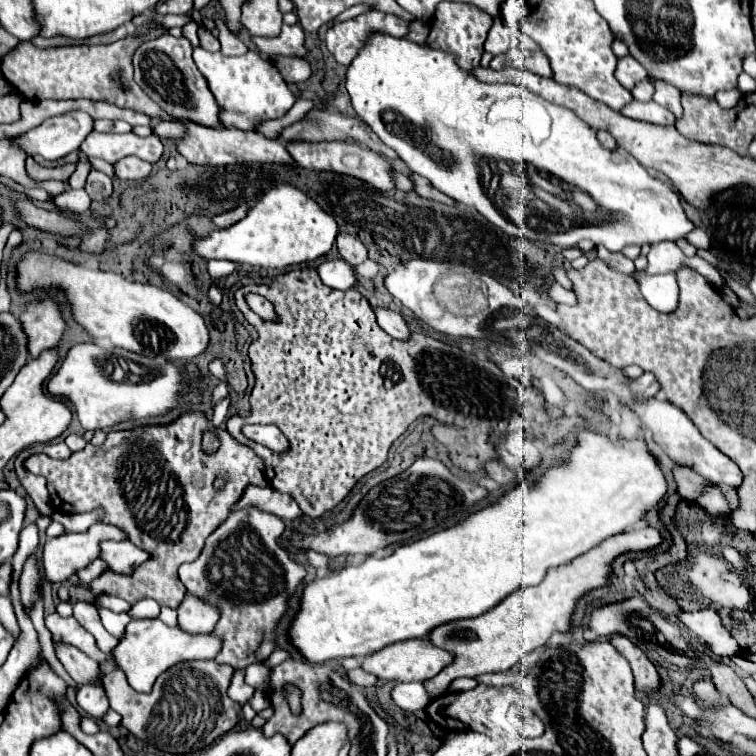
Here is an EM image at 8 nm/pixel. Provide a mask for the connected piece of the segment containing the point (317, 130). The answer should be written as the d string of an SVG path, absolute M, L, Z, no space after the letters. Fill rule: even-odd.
M309 111L305 119L299 123L293 123L285 129L281 129L279 139L289 141L333 141L333 139L357 139L361 145L385 155L395 157L395 151L381 143L373 131L369 131L369 125L363 123L359 117L343 117L329 111Z

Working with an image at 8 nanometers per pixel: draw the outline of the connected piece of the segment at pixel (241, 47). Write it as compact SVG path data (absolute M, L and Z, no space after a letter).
M219 23L219 41L221 41L221 53L223 55L247 53L247 45L241 39L235 39L235 35L223 23Z

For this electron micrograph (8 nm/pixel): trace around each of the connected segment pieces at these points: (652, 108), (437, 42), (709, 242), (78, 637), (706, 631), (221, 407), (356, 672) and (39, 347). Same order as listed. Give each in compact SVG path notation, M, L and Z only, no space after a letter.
M633 101L633 103L629 103L629 107L623 107L621 113L627 115L627 117L631 117L631 119L655 123L655 125L661 125L661 127L675 125L675 115L669 109L657 105L655 101L649 101L649 103Z
M441 1L435 11L435 21L431 25L431 33L427 37L429 49L441 49L455 57L457 65L465 71L471 71L479 65L479 59L483 55L483 43L487 39L487 31L491 29L493 19L489 13L477 9L469 3L455 3L455 1Z
M693 229L689 235L687 235L687 241L691 241L697 249L711 249L713 247L713 239L709 239L707 233L703 233L703 229Z
M51 613L45 617L45 627L51 631L55 643L75 645L78 649L97 662L105 660L105 654L96 645L93 635L89 635L75 617L61 617L59 613Z
M703 609L703 611L693 611L693 613L679 613L679 619L685 623L687 629L691 629L695 635L699 635L703 641L707 641L715 655L729 657L739 651L737 641L723 627L723 623L715 611Z
M227 395L227 397L223 397L221 401L219 401L219 405L215 405L215 411L213 411L213 425L223 425L225 423L225 417L227 417L227 409L229 409L229 405L231 405L231 395Z
M353 669L353 671L347 671L347 679L359 687L373 687L377 683L377 677L371 675L371 673L365 673L361 669Z
M45 299L39 303L31 303L21 315L21 329L27 335L27 351L31 359L37 359L43 351L57 347L65 323L61 319L57 301Z

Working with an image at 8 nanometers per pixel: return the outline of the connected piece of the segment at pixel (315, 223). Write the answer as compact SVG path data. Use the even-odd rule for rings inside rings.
M277 185L241 221L227 229L215 229L205 237L195 237L191 249L203 259L227 259L251 267L285 269L325 255L333 247L335 235L337 223L319 203L291 185Z

